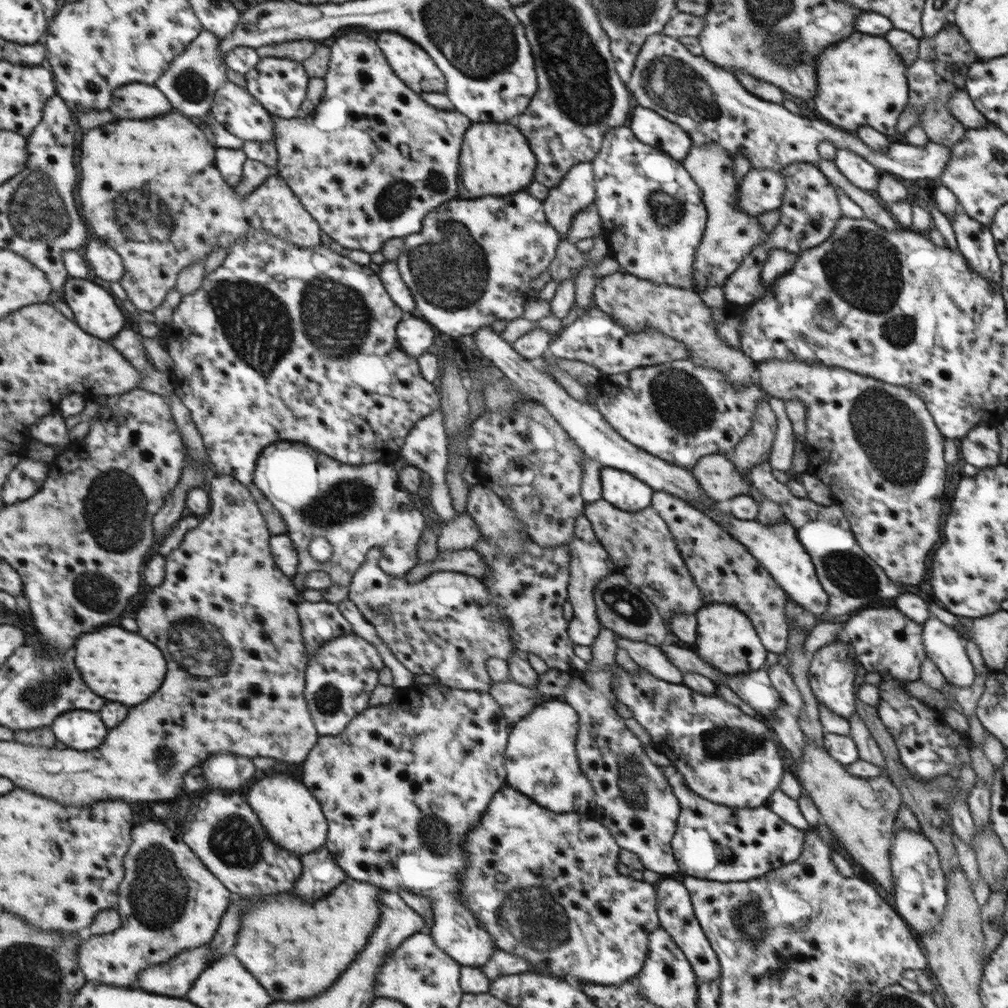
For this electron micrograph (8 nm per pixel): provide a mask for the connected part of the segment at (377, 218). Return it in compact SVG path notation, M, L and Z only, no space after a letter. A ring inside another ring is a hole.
M348 30L337 36L331 42L331 50L333 51L331 68L325 79L327 81L327 96L316 109L314 116L303 120L300 117L289 119L274 115L274 124L276 124L276 130L278 130L276 131L276 143L279 149L279 164L276 170L297 192L303 204L313 213L316 220L319 220L321 227L331 238L351 251L362 251L371 255L381 251L382 245L387 240L404 239L420 232L429 212L436 210L442 203L448 203L450 199L456 198L456 188L459 185L460 146L462 146L464 133L472 124L472 119L456 110L436 108L422 98L420 94L414 93L388 64L385 54L381 52L377 43L364 34L358 34L357 30ZM402 144L406 144L410 148L408 150L410 156L408 154L404 156L404 152L400 150Z

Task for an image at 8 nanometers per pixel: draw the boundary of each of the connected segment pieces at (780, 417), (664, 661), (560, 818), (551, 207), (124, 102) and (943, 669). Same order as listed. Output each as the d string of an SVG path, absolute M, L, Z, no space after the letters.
M771 396L768 400L770 408L776 414L776 436L772 441L772 450L768 456L768 463L780 471L788 472L793 468L794 448L796 442L791 420L786 414L784 400Z
M617 636L617 647L628 651L633 664L639 665L658 679L672 684L682 684L682 671L666 657L666 653L660 649L660 646Z
M506 782L506 792L498 791L486 824L482 828L476 824L466 834L468 864L462 872L458 899L490 931L498 950L524 956L534 967L546 967L554 977L572 976L591 984L617 986L642 971L648 935L660 926L660 916L656 916L657 888L652 883L626 878L616 870L620 847L601 821L578 812L552 812Z
M591 163L574 166L562 177L558 186L552 187L544 200L545 215L549 223L565 240L572 219L584 207L595 202L594 172Z
M133 83L114 92L114 104L110 110L120 118L156 118L177 108L157 85Z
M932 616L922 625L925 652L947 682L959 687L973 684L977 673L958 630Z

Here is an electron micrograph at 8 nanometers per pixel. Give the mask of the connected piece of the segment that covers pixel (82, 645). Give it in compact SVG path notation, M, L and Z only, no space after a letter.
M112 626L102 632L84 634L78 640L78 666L84 680L110 701L129 707L150 700L163 686L169 671L165 652L154 641L146 640L138 632L130 632L122 626Z

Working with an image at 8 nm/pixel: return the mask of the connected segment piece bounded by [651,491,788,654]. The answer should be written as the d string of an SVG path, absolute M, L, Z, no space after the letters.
M655 491L651 507L667 523L690 575L704 593L704 604L724 603L738 607L753 621L765 648L772 654L784 653L788 640L787 594L749 548L736 541L709 516L678 497Z

